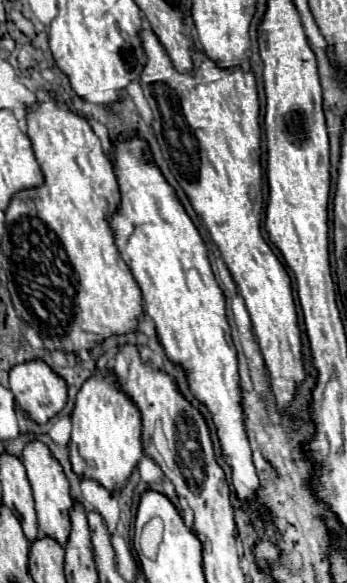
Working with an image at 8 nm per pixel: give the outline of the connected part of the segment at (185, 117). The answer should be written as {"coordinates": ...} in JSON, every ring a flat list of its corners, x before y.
{"coordinates":[[144,28,140,32,142,48,146,54,146,64,140,76,140,84,144,90,144,96,152,108,152,128,156,134,156,140,160,144,162,156,182,186,182,190,188,194,194,210,198,212,200,220,204,222,206,230,210,232,210,238,218,246,234,282,238,284,242,298,246,302,256,340,260,346,260,352,266,360,272,390,276,396,278,408,286,408,294,396,294,388,298,382,304,380,302,370,302,352,300,352,300,330,296,324,296,308,292,298,292,286,290,278,272,252,272,248,264,242,260,234,260,212,262,212,262,168,260,168,260,100,258,100,258,88,256,88,256,74,254,70,244,70,242,66,234,68,220,68,214,60,210,60,204,50,192,48,192,60,194,68,188,74,180,74,160,44,158,36]]}

